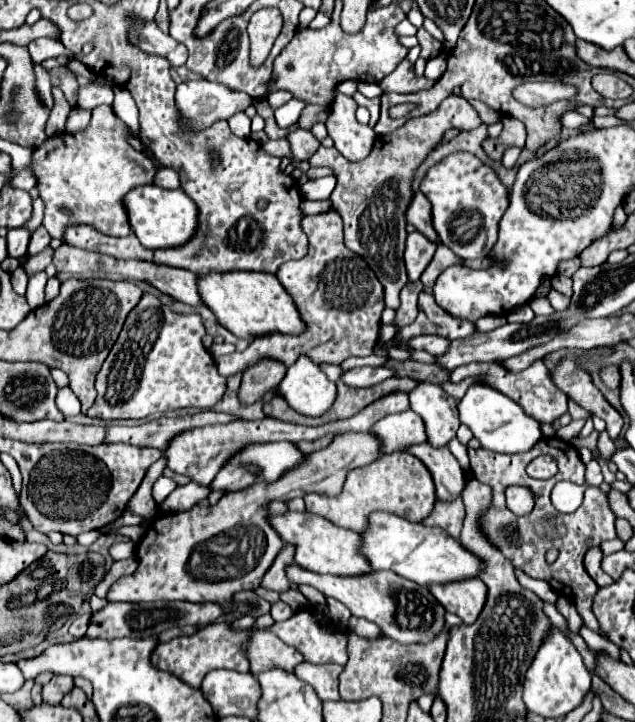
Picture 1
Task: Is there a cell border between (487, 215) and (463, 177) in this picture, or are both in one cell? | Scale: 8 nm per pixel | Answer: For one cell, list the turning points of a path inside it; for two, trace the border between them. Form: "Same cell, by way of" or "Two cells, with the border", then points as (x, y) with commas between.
Same cell, by way of (486, 190)

